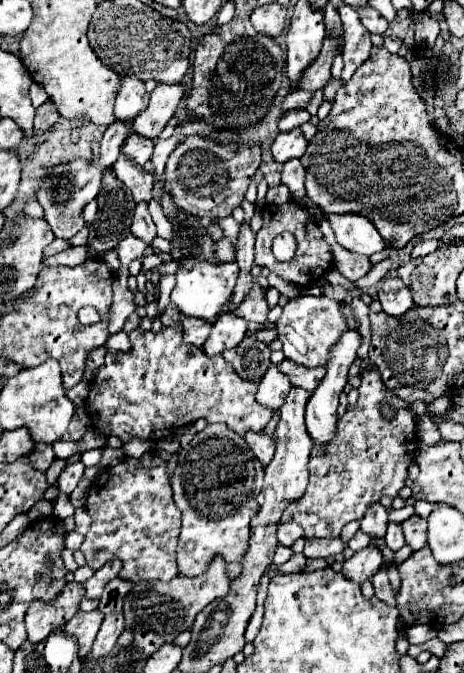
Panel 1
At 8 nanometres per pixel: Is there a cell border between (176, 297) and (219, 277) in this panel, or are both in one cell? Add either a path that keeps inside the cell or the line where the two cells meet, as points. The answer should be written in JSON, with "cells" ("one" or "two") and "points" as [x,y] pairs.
{"cells":"one","points":[[199,290]]}

